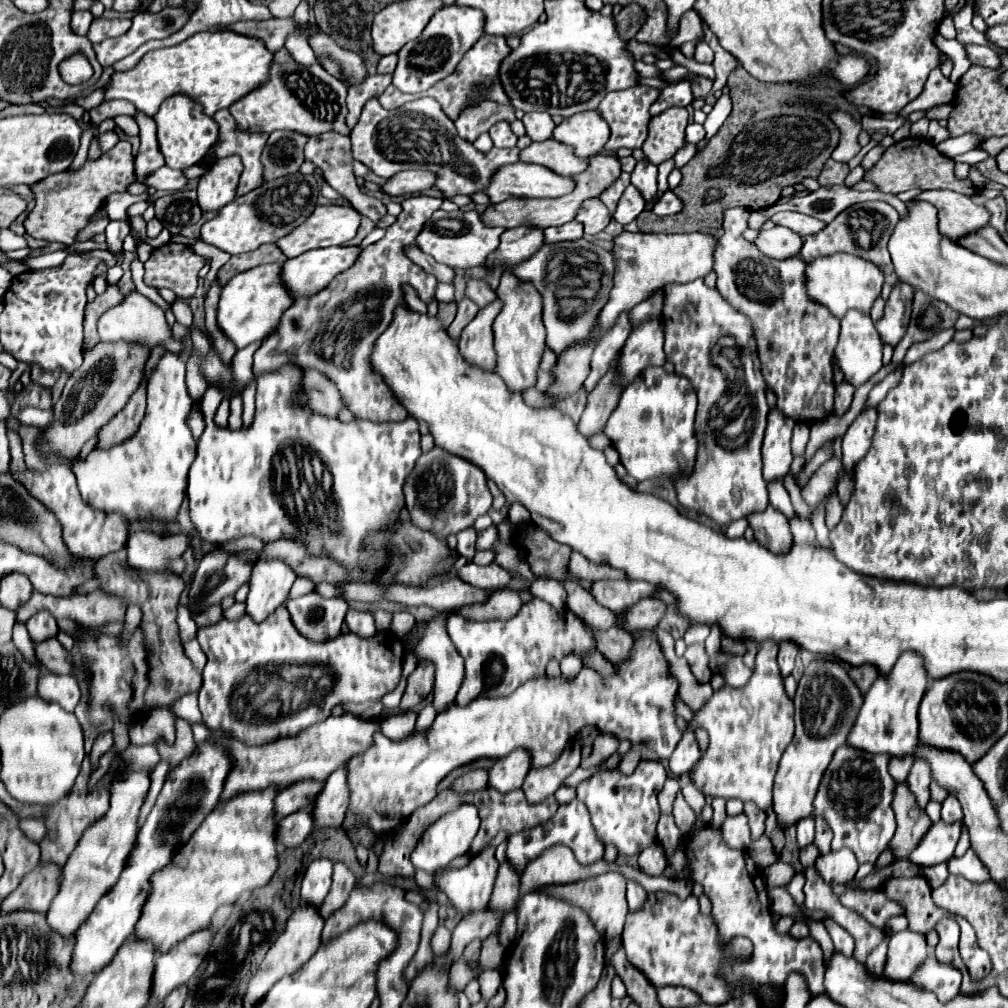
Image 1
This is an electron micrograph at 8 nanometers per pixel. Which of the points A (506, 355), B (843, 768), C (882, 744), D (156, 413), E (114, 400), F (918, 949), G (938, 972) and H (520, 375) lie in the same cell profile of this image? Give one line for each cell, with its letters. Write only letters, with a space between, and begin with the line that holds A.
A H
B
C
D
E
F
G

